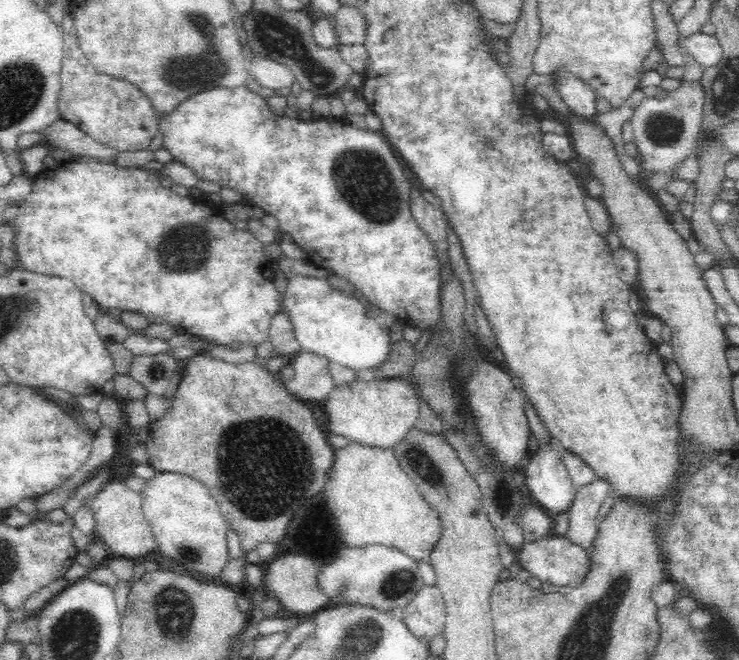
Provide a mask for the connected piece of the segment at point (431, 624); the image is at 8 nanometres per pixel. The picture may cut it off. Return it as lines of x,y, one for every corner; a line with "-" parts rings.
425,584
416,599
401,609
403,620
406,620
414,635
429,643
436,633
442,632
444,602
443,593
435,584

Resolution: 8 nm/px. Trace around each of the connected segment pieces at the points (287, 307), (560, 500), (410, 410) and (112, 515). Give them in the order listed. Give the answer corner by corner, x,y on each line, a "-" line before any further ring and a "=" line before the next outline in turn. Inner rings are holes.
291,274
284,292
279,294
279,308
288,317
302,351
322,356
326,360
332,359
352,370
369,369
383,361
387,346
390,344
387,327
376,323
374,316
367,314
362,301
350,298
347,294
332,288
323,276
=
544,445
527,469
526,481
530,500
547,516
568,514
574,506
578,488
560,463
556,445
=
356,377
350,382
334,384
320,406
328,420
328,433
343,436
347,441
362,445
392,447
416,425
418,394
399,378
=
110,480
96,494
90,507
92,507
95,518
93,539
97,540
100,545
106,546
112,554
117,554
120,558
138,561
142,559
142,556
158,547
151,527
141,511
139,495
134,494
125,486
124,482

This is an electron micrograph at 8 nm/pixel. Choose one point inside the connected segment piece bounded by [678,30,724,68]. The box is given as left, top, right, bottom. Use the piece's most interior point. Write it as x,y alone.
706,49

